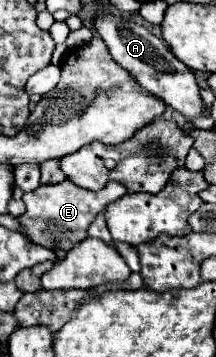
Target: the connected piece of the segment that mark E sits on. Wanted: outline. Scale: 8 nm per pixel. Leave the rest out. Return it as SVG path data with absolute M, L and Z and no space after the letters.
M62 181L58 185L40 185L38 189L24 193L24 203L26 203L26 213L18 217L20 225L24 227L24 235L28 235L32 241L38 245L46 245L48 249L62 247L62 249L72 249L76 243L86 239L86 231L90 223L96 219L96 215L112 201L120 199L126 193L124 185L110 183L100 191L88 191L82 187L76 187L70 181Z

